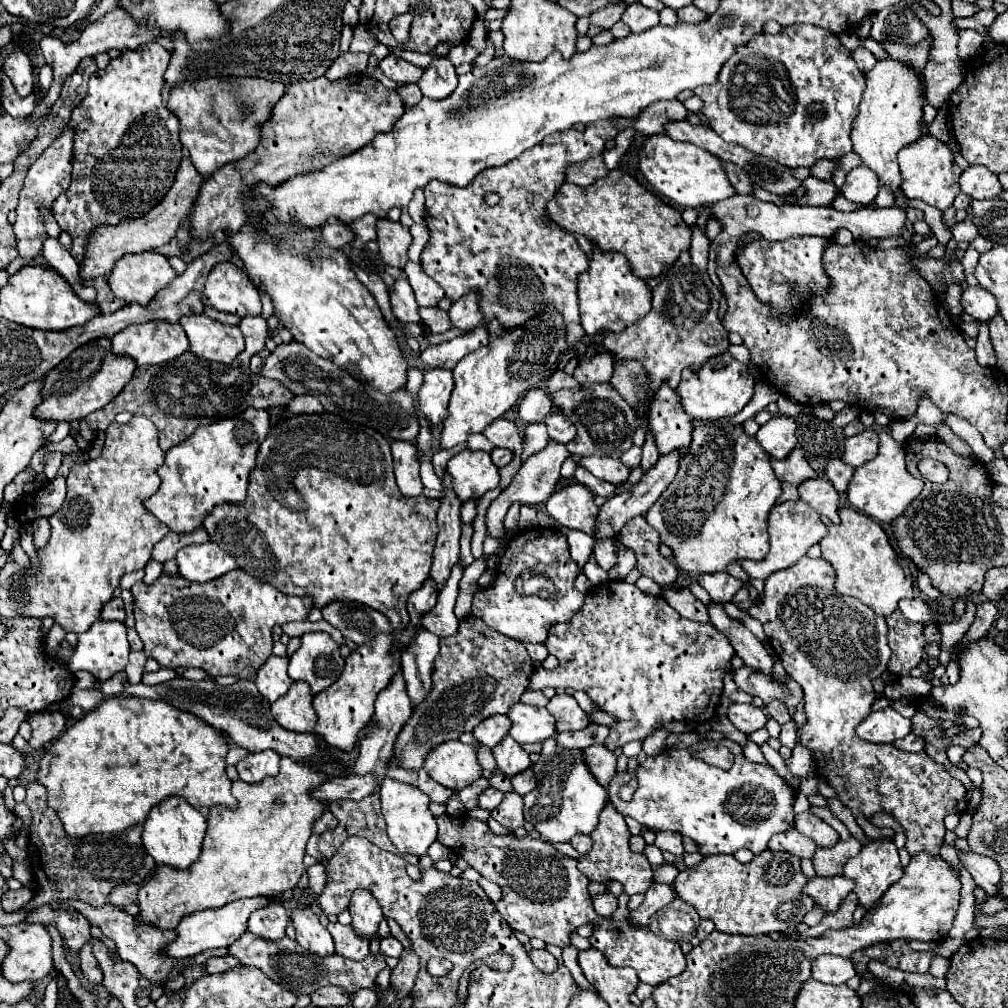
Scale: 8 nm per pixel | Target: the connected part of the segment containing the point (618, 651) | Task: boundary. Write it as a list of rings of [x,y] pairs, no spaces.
[[[608,580],[606,584],[600,584],[600,586],[594,586],[592,592],[586,594],[584,598],[584,604],[582,608],[572,616],[570,622],[564,622],[564,624],[554,624],[548,632],[548,638],[546,638],[546,648],[550,654],[554,654],[558,658],[558,668],[556,670],[544,670],[544,668],[538,668],[534,672],[534,676],[530,678],[530,690],[542,690],[546,686],[552,686],[552,688],[562,688],[562,690],[584,690],[590,700],[598,706],[600,712],[606,712],[610,714],[612,718],[616,718],[616,724],[610,726],[610,734],[608,738],[604,740],[604,746],[608,750],[618,750],[622,748],[626,742],[632,742],[632,740],[644,740],[648,738],[650,734],[654,734],[660,726],[668,724],[668,722],[708,722],[714,718],[716,714],[716,708],[718,708],[718,700],[720,700],[720,694],[724,690],[724,684],[722,684],[722,678],[724,678],[724,670],[730,666],[730,658],[734,656],[734,648],[732,644],[728,642],[726,636],[722,636],[712,624],[694,624],[682,616],[678,616],[678,612],[662,598],[662,596],[648,596],[644,594],[636,584],[628,584],[624,580]]]

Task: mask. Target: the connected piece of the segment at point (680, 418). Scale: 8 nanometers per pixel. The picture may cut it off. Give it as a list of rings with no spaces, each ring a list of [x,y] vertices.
[[[662,382],[654,396],[648,410],[648,424],[654,428],[654,438],[658,438],[658,450],[662,454],[690,446],[692,418],[684,412],[678,392],[668,382]]]

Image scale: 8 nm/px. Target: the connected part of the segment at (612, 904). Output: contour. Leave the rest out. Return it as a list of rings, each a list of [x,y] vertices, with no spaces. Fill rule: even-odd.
[[[604,892],[604,894],[596,894],[592,898],[594,910],[598,914],[614,914],[616,908],[618,908],[618,898],[610,892]]]

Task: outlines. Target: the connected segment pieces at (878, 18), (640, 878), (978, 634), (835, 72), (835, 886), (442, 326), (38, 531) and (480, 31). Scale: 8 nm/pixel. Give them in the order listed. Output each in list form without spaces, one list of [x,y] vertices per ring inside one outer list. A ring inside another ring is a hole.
[[[884,8],[872,16],[870,38],[878,44],[888,42],[886,36],[898,36],[894,42],[904,46],[916,46],[928,36],[928,28],[910,12],[910,8]]]
[[[608,802],[604,806],[604,810],[600,812],[600,822],[598,822],[596,830],[592,832],[594,846],[588,854],[584,854],[578,860],[578,870],[594,882],[620,880],[624,884],[624,892],[628,896],[644,894],[646,888],[652,884],[652,868],[650,868],[650,862],[646,860],[644,854],[636,854],[628,848],[628,838],[630,838],[630,832],[628,832],[628,826],[624,822],[624,816],[618,814],[616,808]]]
[[[986,600],[986,602],[978,604],[976,618],[974,618],[974,622],[972,622],[970,630],[966,632],[966,636],[964,636],[964,642],[962,642],[962,644],[966,646],[968,642],[974,642],[974,640],[982,638],[982,636],[992,628],[992,624],[996,622],[996,616],[998,616],[998,608],[996,608],[996,604],[994,604],[994,602]]]
[[[806,24],[806,26],[788,26],[778,36],[762,34],[762,36],[758,36],[758,40],[752,40],[750,44],[746,44],[746,48],[738,48],[738,52],[734,52],[734,56],[722,66],[722,72],[718,76],[718,82],[712,84],[712,86],[698,86],[694,90],[694,94],[704,100],[702,114],[710,120],[710,128],[716,134],[720,134],[724,140],[734,142],[734,144],[740,144],[740,146],[744,146],[746,150],[750,150],[754,154],[772,158],[772,160],[780,162],[782,166],[798,168],[798,166],[812,166],[820,158],[840,158],[840,156],[844,156],[846,152],[852,150],[850,132],[852,132],[852,122],[858,116],[858,104],[860,104],[864,86],[866,86],[864,74],[858,70],[858,66],[856,66],[856,62],[852,58],[852,52],[840,42],[840,38],[836,34],[832,34],[832,32],[828,32],[828,30],[822,30],[818,26]]]
[[[812,876],[806,886],[804,892],[810,894],[814,898],[816,904],[820,904],[824,908],[824,912],[832,912],[834,908],[838,908],[840,900],[854,888],[854,880],[846,878],[846,876],[832,876],[832,878],[822,878],[822,876]]]
[[[420,308],[418,314],[422,318],[422,324],[430,332],[446,332],[450,328],[448,314],[444,310],[440,310],[440,308]]]
[[[36,518],[32,522],[32,534],[34,534],[34,546],[36,548],[42,548],[50,536],[50,524],[48,524],[48,518]]]
[[[476,18],[474,26],[470,30],[470,36],[468,36],[468,44],[472,48],[476,48],[480,54],[486,50],[486,24],[484,24],[484,20]]]

